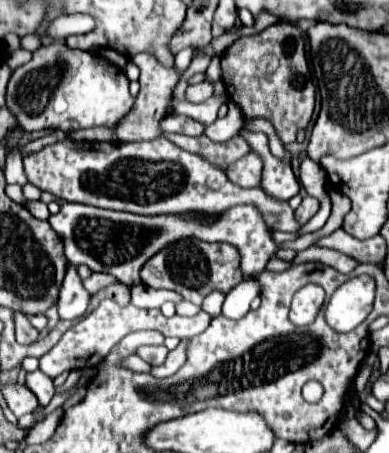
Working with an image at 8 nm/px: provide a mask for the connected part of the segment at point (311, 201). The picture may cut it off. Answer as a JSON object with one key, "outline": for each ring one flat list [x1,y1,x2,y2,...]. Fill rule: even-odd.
{"outline":[[307,195,307,197,303,197,303,203,297,207,295,219,297,219,299,225,305,225,317,211,319,211,319,201,315,197]]}

